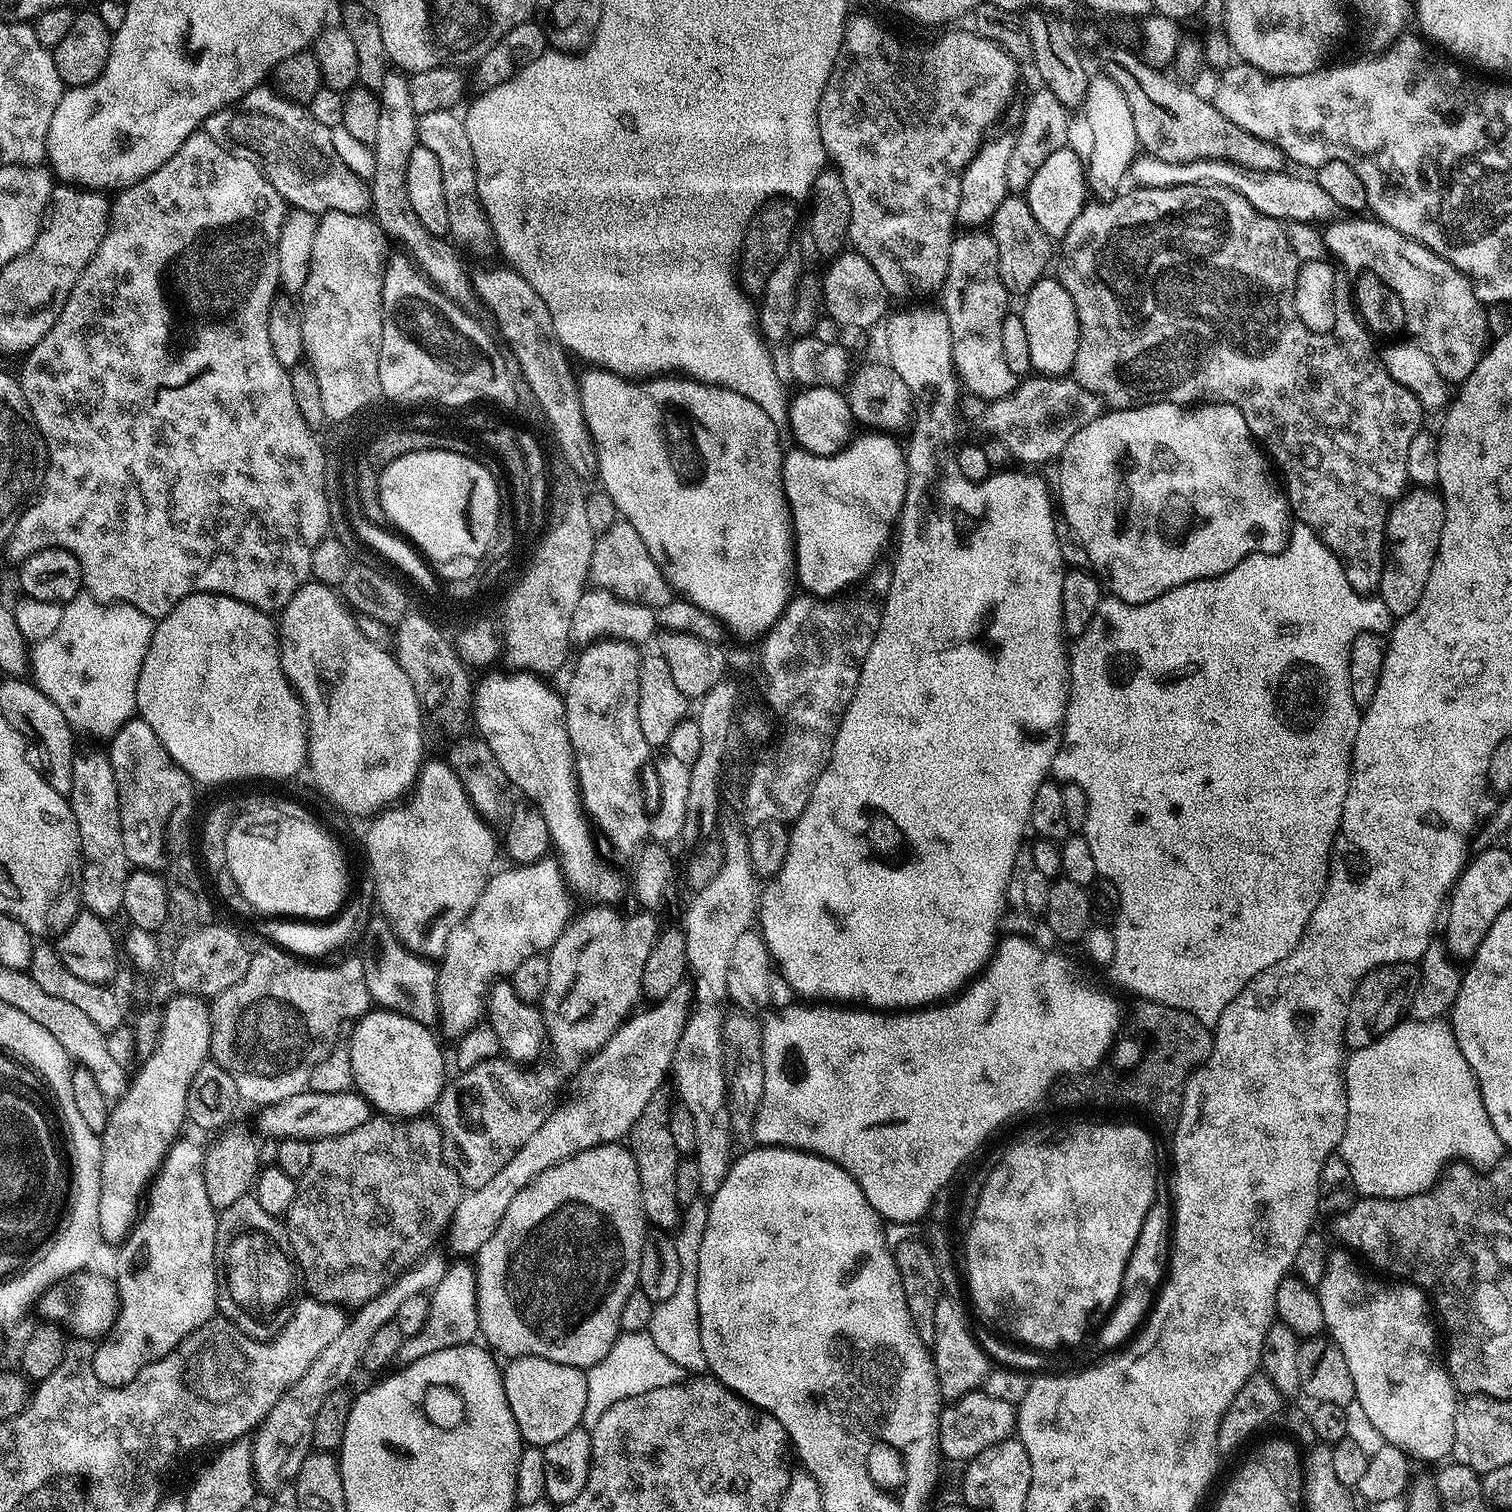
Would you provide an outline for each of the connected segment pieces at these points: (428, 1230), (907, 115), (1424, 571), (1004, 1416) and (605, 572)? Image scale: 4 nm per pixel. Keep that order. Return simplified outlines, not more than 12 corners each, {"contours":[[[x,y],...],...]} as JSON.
{"contours":[[[432,1118],[312,1144],[286,1217],[345,1310],[445,1235],[466,1189]],[[849,15],[818,106],[849,245],[939,293],[1021,65]],[[1416,486],[1389,508],[1378,598],[1410,614],[1438,554],[1443,495]],[[983,1390],[940,1413],[940,1455],[972,1460],[1016,1432],[1017,1405]],[[638,530],[596,537],[591,583],[653,610],[674,598]]]}

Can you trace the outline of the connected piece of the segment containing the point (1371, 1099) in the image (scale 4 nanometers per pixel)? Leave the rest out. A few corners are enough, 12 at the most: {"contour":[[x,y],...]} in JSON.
{"contour":[[1447,1019],[1344,1065],[1360,1196],[1505,1155]]}

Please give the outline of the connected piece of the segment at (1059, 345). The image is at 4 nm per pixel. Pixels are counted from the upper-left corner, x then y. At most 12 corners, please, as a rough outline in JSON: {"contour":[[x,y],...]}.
{"contour":[[1059,279],[1023,297],[1039,375],[1075,369],[1080,323]]}

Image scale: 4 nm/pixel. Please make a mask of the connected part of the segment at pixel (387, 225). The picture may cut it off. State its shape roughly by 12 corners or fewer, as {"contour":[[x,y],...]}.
{"contour":[[409,77],[378,91],[370,212],[440,293],[477,303],[455,243],[418,222],[406,166],[418,143]]}

